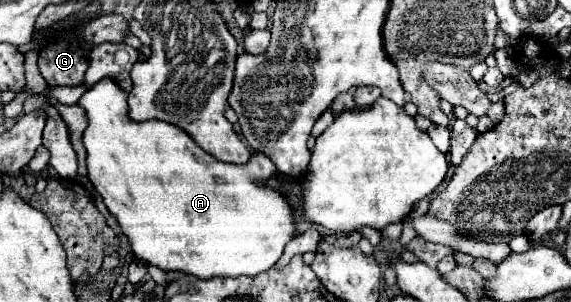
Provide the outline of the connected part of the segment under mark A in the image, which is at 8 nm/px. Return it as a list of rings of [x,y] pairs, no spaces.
[[[109,77],[85,91],[77,105],[85,109],[89,123],[83,133],[89,169],[87,177],[119,221],[131,243],[133,255],[139,261],[163,271],[183,271],[197,277],[253,277],[279,261],[285,245],[297,231],[295,211],[279,191],[265,185],[267,179],[277,175],[275,163],[265,153],[253,153],[243,165],[221,163],[175,125],[159,120],[133,121],[127,111],[127,91]]]

